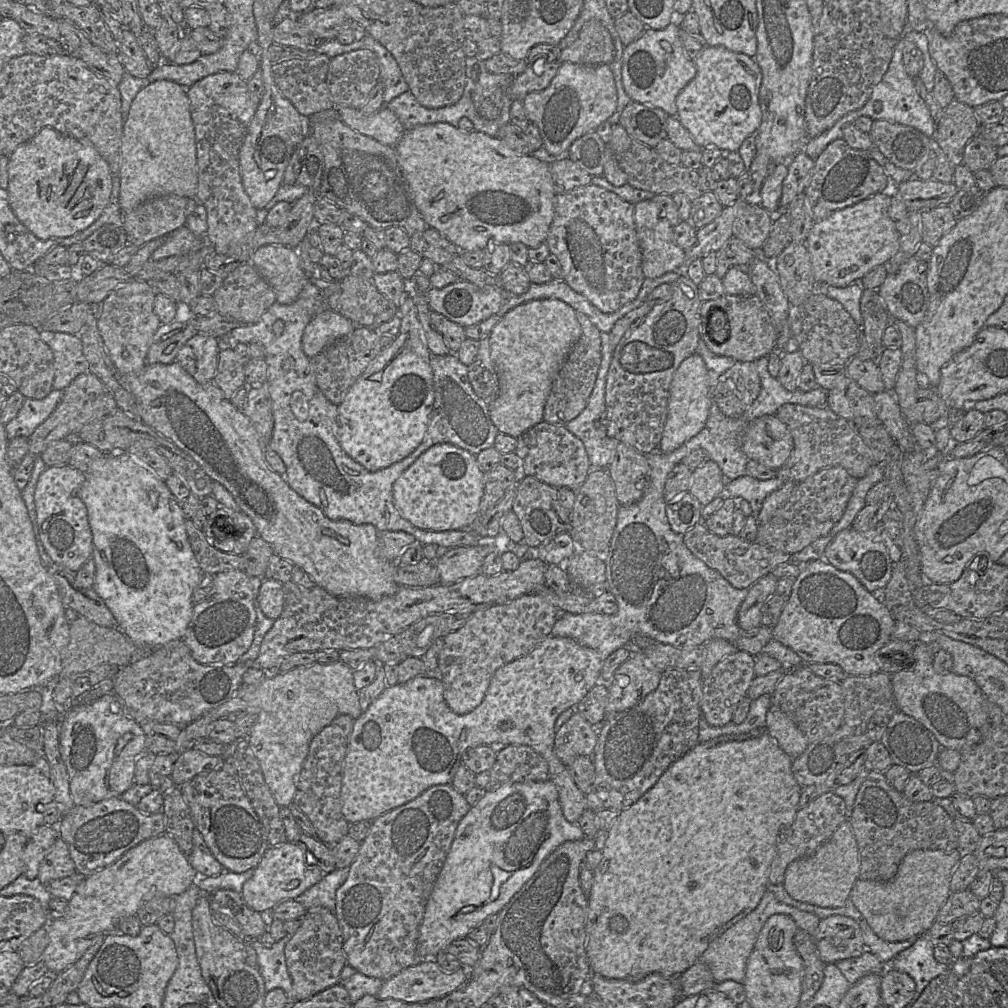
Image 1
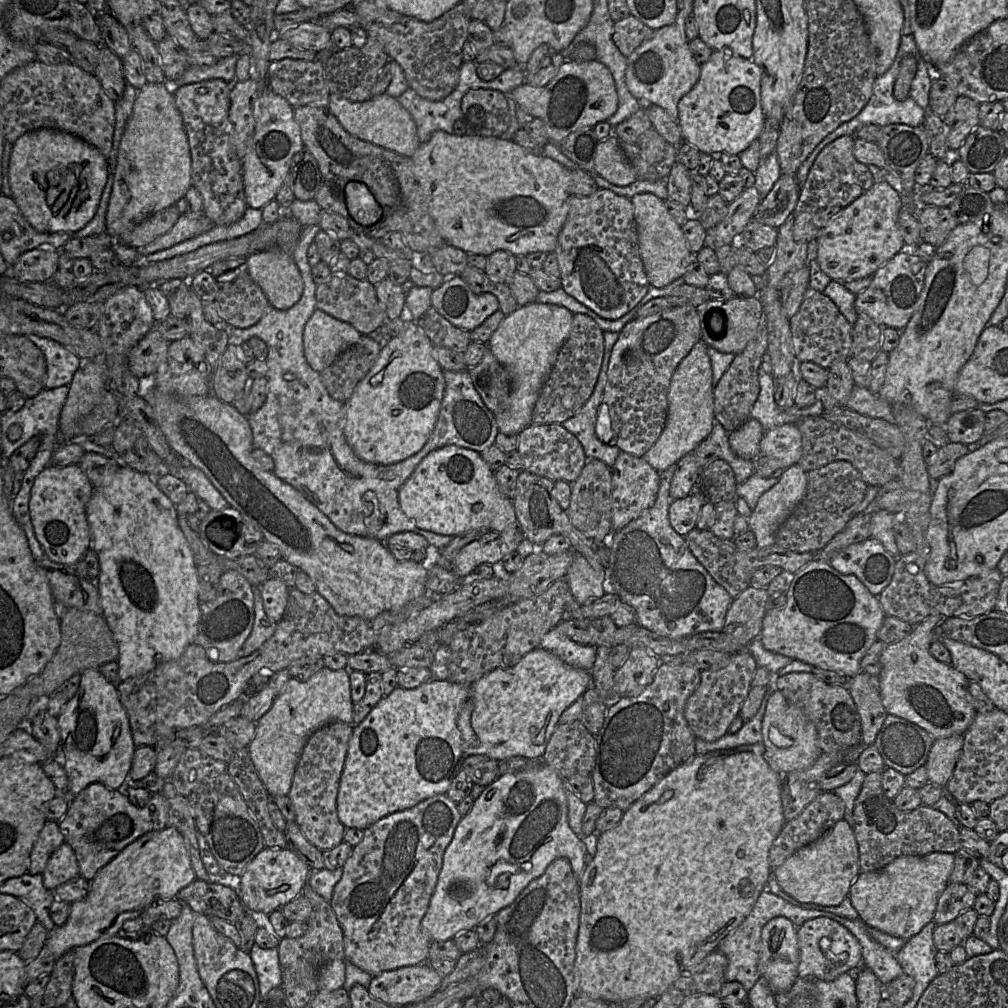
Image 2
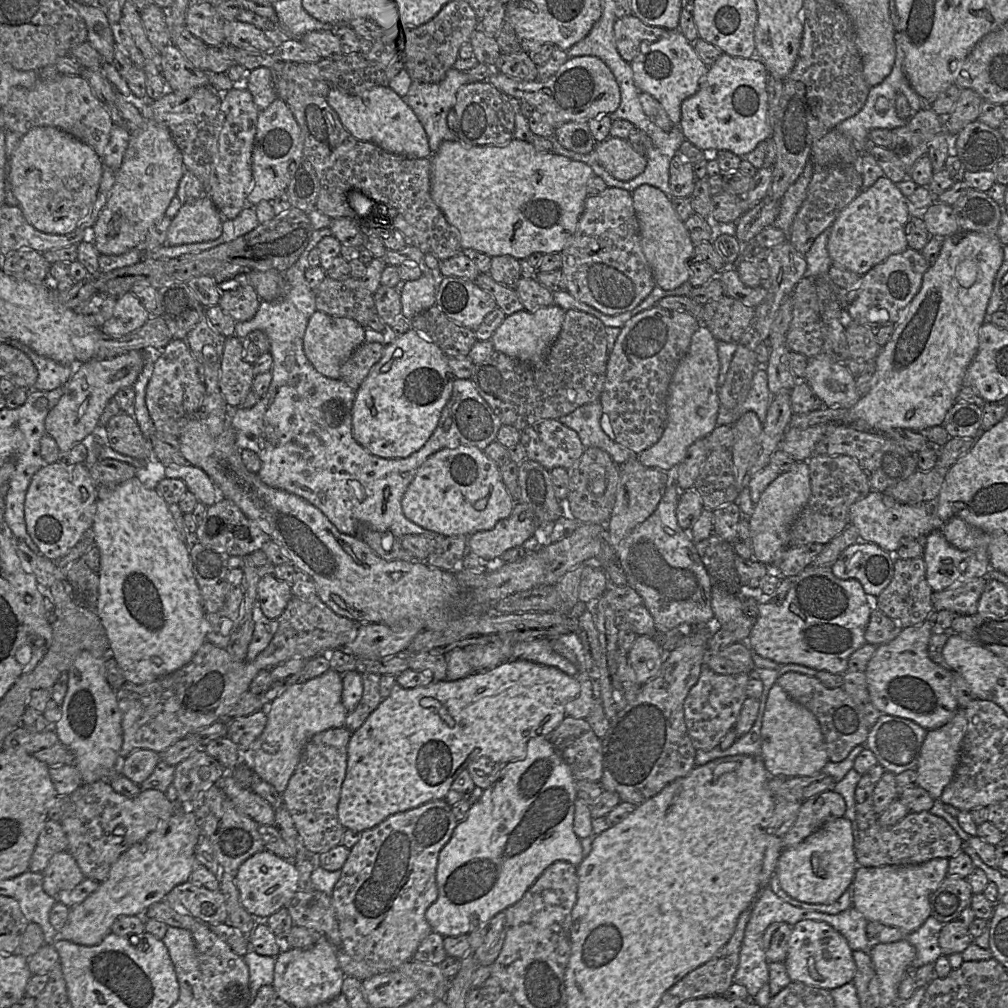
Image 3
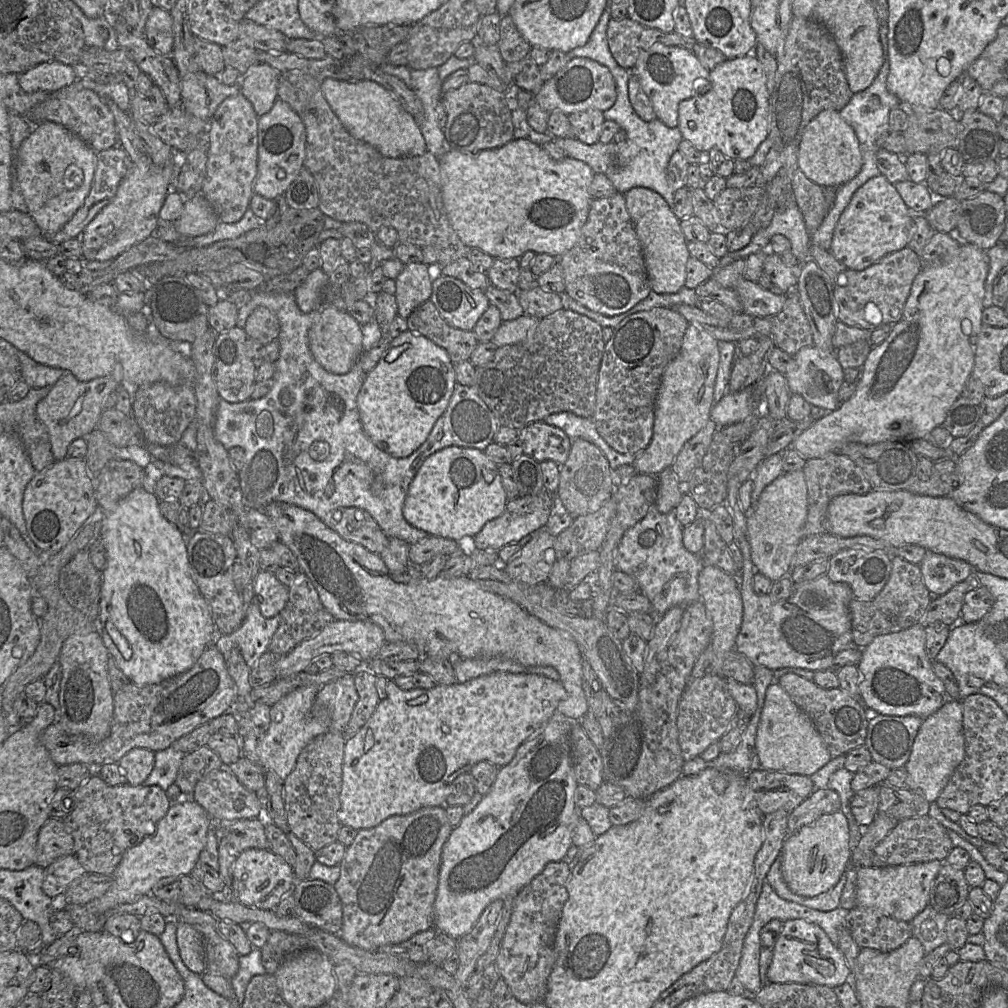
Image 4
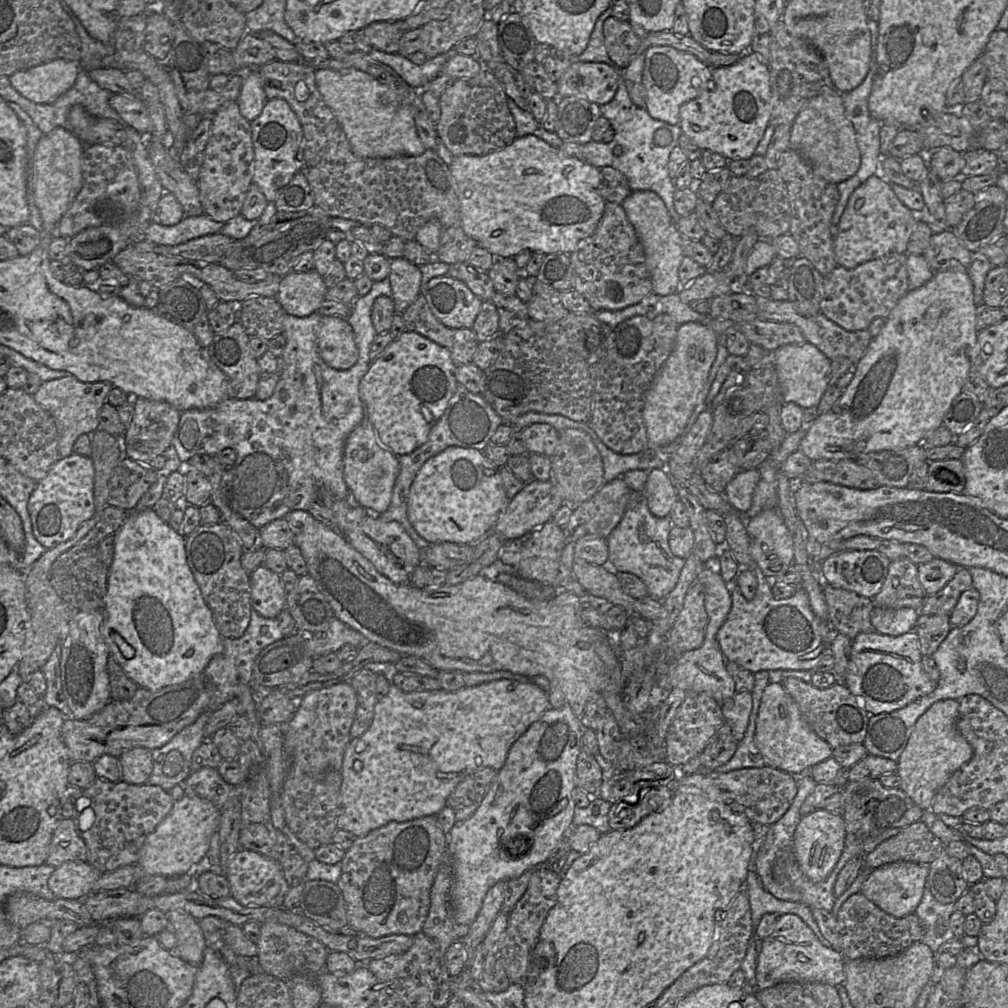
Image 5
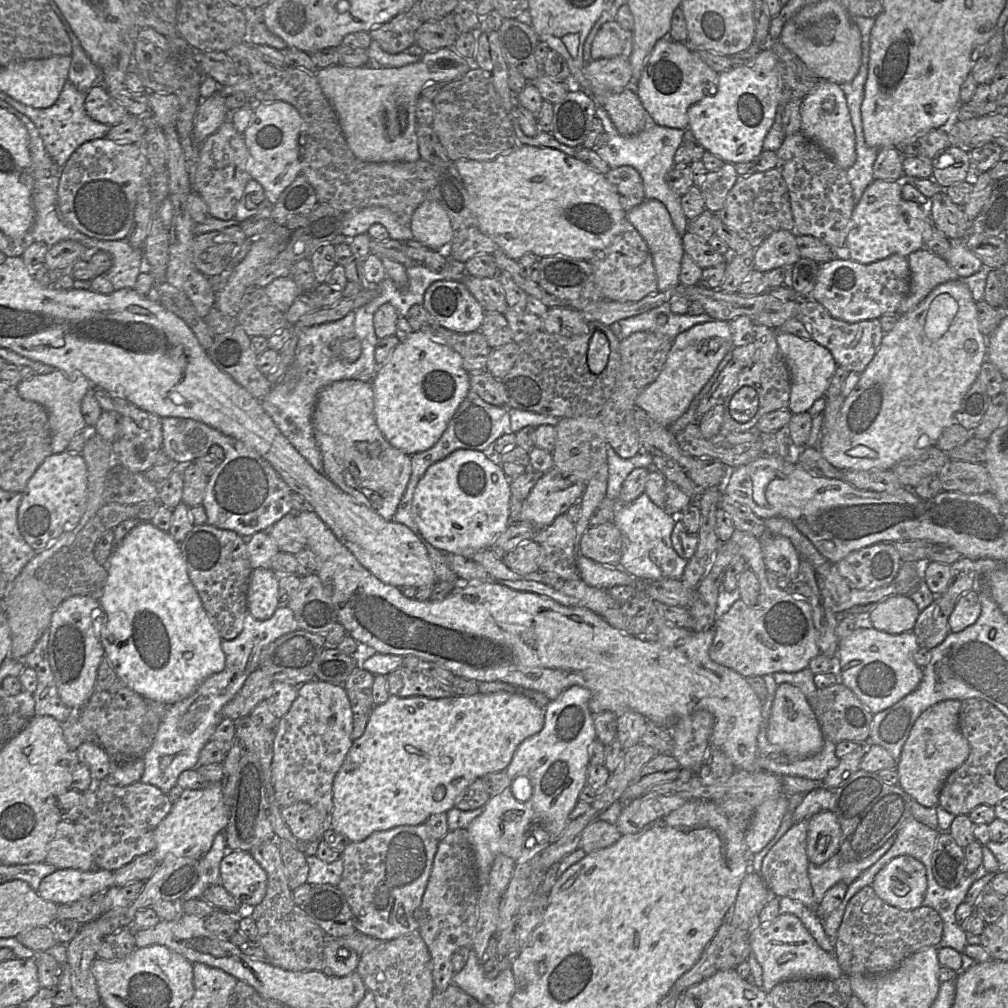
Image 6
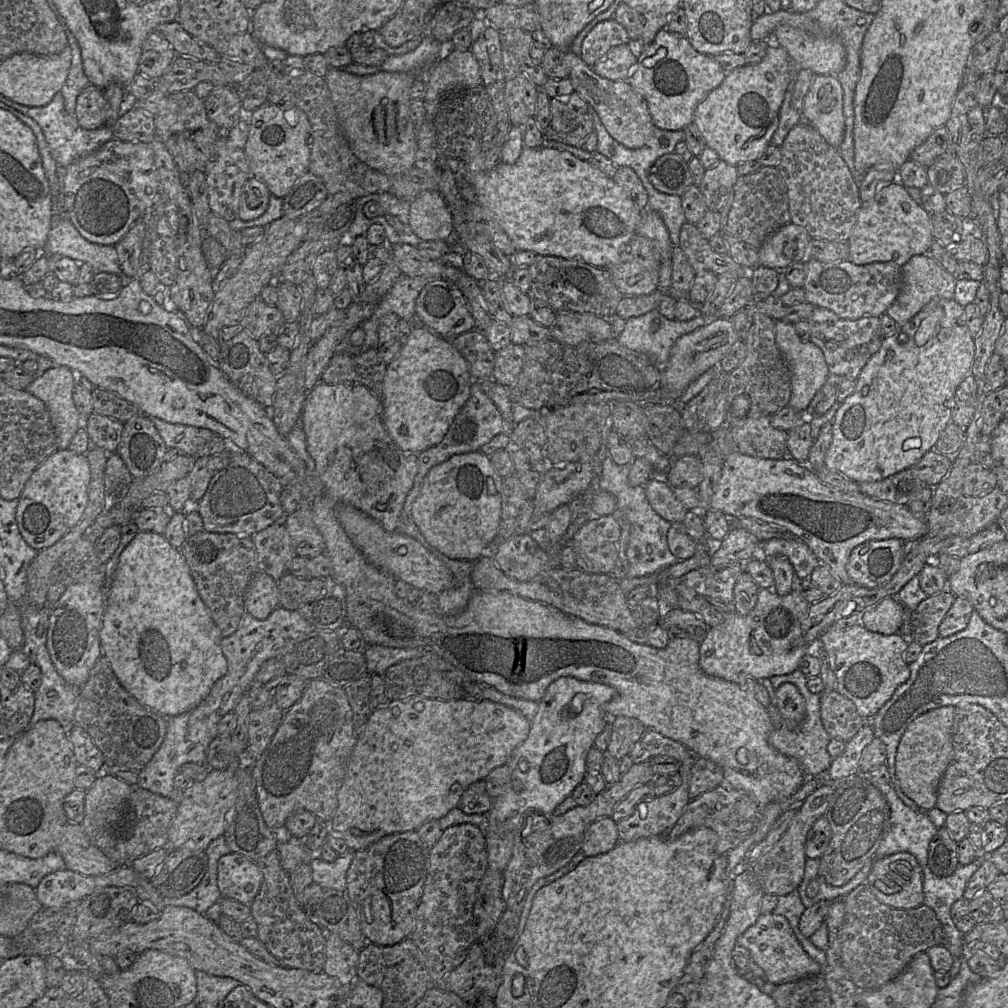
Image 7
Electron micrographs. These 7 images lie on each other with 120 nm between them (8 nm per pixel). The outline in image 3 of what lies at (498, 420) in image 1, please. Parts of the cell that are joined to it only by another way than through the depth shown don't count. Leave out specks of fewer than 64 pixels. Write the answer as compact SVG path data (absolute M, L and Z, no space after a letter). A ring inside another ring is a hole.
M557 305L540 307L534 311L520 310L506 316L494 331L490 341L495 351L516 358L525 363L538 363L543 360L561 330L565 310Z

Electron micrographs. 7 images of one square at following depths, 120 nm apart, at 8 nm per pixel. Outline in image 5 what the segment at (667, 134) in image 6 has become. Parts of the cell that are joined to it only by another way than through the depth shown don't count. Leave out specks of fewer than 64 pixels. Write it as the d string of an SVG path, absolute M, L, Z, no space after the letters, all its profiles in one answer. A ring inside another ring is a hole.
M619 70L620 79L617 92L608 104L600 106L601 114L609 120L614 130L614 139L610 143L591 141L583 145L584 160L599 169L612 167L619 170L628 180L632 191L650 190L656 192L664 201L667 209L677 224L681 215L676 211L674 195L677 191L674 180L669 174L668 163L670 154L683 134L680 125L671 125L652 118L646 108L635 105L626 88L623 70ZM666 128L672 134L672 142L666 147L659 147L654 143L654 134L658 129Z

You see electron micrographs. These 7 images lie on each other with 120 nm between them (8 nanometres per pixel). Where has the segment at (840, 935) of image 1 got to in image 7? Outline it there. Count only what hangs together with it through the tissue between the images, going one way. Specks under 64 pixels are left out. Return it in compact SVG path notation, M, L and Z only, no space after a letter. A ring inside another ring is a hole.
M761 913L755 924L738 937L737 946L744 948L751 961L755 961L764 970L768 980L776 985L822 974L822 967L806 953L788 920L782 915Z

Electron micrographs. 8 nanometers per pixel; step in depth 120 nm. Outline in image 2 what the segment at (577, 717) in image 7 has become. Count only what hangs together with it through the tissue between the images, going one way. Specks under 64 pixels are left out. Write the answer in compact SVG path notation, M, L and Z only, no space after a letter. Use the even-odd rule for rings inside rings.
M542 761L532 762L526 770L501 775L484 788L470 811L461 818L445 849L435 890L421 921L431 941L453 940L459 933L473 930L488 918L496 916L557 858L568 859L576 877L582 876L587 850L582 837L576 835L569 825L565 788L565 779Z

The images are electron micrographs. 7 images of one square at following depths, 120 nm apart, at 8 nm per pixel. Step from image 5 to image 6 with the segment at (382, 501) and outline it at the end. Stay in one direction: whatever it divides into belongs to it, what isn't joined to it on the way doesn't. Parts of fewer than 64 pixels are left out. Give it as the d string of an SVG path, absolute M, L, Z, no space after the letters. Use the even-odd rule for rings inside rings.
M340 380L323 388L312 424L327 478L359 504L392 521L410 479L411 457L393 447L379 430L371 382Z

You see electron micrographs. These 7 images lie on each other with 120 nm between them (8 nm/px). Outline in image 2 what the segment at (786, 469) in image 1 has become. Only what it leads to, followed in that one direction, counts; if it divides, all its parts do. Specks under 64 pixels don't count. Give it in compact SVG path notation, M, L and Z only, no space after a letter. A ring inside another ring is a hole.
M822 415L799 418L795 425L802 437L802 455L797 465L805 472L842 460L850 462L869 486L880 488L889 481L897 479L899 460L890 456L869 439L826 420Z

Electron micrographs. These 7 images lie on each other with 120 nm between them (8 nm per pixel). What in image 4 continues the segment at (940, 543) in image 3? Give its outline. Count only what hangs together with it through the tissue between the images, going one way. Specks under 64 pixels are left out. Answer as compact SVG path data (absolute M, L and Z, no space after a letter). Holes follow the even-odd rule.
M926 551L919 565L931 599L932 596L947 593L960 582L969 581L975 574L975 569L969 563L930 551Z

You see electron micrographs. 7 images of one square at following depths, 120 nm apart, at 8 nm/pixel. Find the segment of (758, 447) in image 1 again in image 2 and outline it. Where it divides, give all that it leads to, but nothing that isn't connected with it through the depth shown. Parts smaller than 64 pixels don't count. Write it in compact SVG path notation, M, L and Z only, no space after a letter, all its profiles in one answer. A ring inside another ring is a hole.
M783 424L764 432L760 455L779 460L783 468L797 464L802 455L802 437L795 424Z

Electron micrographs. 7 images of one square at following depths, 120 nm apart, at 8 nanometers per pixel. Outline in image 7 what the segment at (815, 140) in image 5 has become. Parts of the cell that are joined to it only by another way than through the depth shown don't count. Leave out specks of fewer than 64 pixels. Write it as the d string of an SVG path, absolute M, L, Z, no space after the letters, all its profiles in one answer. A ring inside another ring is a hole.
M815 75L804 97L803 119L838 148L844 138L843 89L836 76Z

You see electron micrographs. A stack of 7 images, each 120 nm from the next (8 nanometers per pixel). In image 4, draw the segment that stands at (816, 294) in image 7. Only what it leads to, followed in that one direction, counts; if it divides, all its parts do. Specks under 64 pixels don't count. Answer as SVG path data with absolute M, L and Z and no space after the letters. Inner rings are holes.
M905 247L884 256L862 271L846 269L843 273L848 279L847 284L834 286L838 320L847 326L870 332L886 324L896 324L902 317L913 281L924 266L920 255Z

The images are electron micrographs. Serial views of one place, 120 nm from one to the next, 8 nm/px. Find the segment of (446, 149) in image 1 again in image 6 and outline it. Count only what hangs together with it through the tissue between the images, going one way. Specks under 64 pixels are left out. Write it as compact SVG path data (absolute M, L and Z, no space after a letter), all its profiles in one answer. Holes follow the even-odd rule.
M518 144L493 160L460 159L454 165L461 176L469 197L469 207L476 216L480 231L513 260L526 253L533 253L538 258L566 255L578 260L593 260L602 255L628 220L618 194L605 175L555 148Z

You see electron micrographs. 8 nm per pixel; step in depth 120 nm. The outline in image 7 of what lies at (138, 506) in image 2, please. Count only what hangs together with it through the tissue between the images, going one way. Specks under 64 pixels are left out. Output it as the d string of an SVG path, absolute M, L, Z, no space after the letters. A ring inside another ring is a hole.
M138 531L120 554L118 567L105 602L99 637L102 654L107 658L120 684L143 705L165 717L176 716L195 708L208 695L212 685L227 672L227 660L221 649L223 637L199 596L186 559L180 549L174 548L163 534L152 531Z

